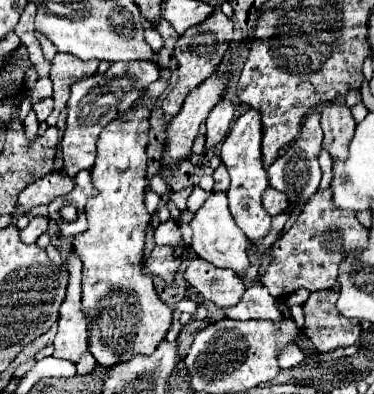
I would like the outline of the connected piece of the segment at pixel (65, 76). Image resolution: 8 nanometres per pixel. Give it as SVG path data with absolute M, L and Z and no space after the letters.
M57 54L51 66L51 80L53 80L53 100L55 100L55 108L47 118L49 126L57 124L59 112L65 108L67 100L69 100L69 88L73 82L77 80L85 80L89 76L93 76L97 72L99 62L81 62L71 54Z

